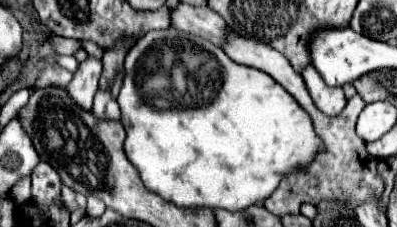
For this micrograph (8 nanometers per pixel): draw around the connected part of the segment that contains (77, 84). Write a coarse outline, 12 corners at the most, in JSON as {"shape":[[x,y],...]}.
{"shape":[[89,55],[67,85],[69,95],[91,109],[99,89],[101,59]]}

